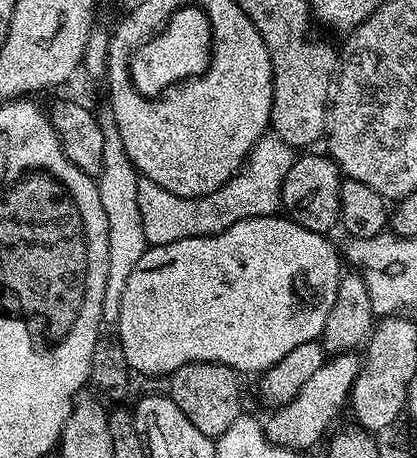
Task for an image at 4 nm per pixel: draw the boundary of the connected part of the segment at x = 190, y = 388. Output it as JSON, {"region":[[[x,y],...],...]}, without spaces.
{"region":[[[193,362],[181,366],[169,377],[171,389],[169,395],[177,406],[181,406],[181,414],[201,430],[201,434],[218,438],[225,434],[225,430],[233,425],[235,419],[241,415],[243,400],[239,397],[240,373],[229,366],[217,362]]]}

